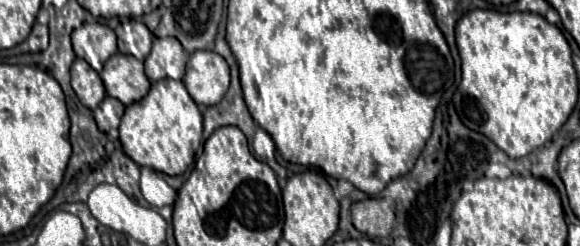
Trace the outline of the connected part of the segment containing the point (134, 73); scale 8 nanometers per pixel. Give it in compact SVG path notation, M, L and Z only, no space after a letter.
M114 54L102 70L102 82L106 94L130 106L142 100L150 90L150 80L144 74L144 64L134 56Z

